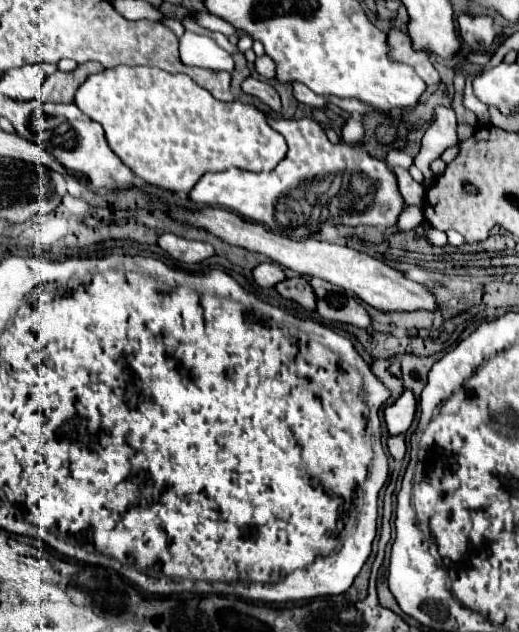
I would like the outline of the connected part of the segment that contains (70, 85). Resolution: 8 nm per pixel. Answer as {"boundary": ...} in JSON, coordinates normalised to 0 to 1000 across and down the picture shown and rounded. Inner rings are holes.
{"boundary":[[[164,98],[152,101],[141,114],[106,114],[91,123],[83,142],[79,142],[79,161],[121,161],[137,165],[145,155],[145,142],[164,130],[168,120],[191,114],[191,98]]]}

